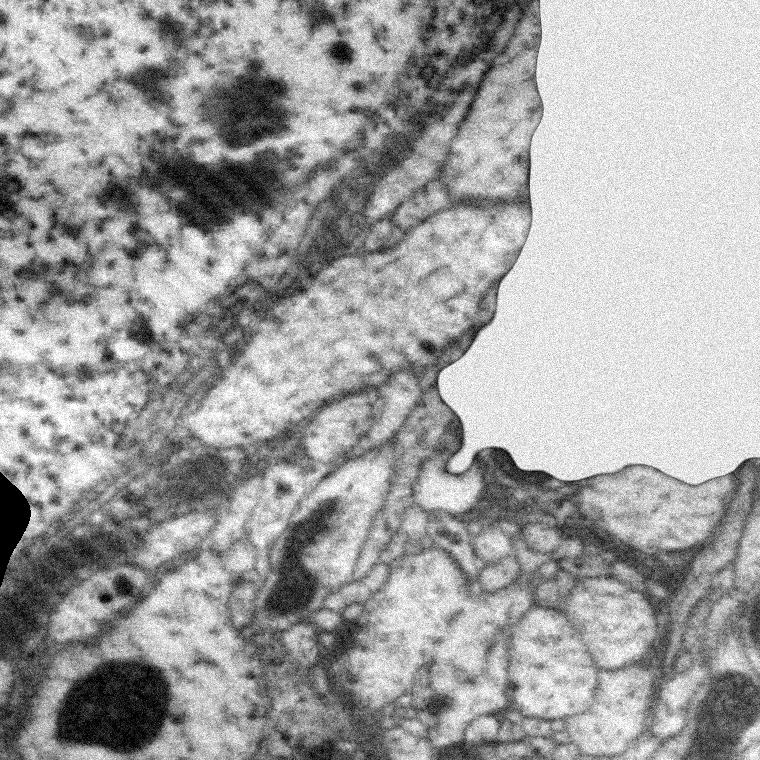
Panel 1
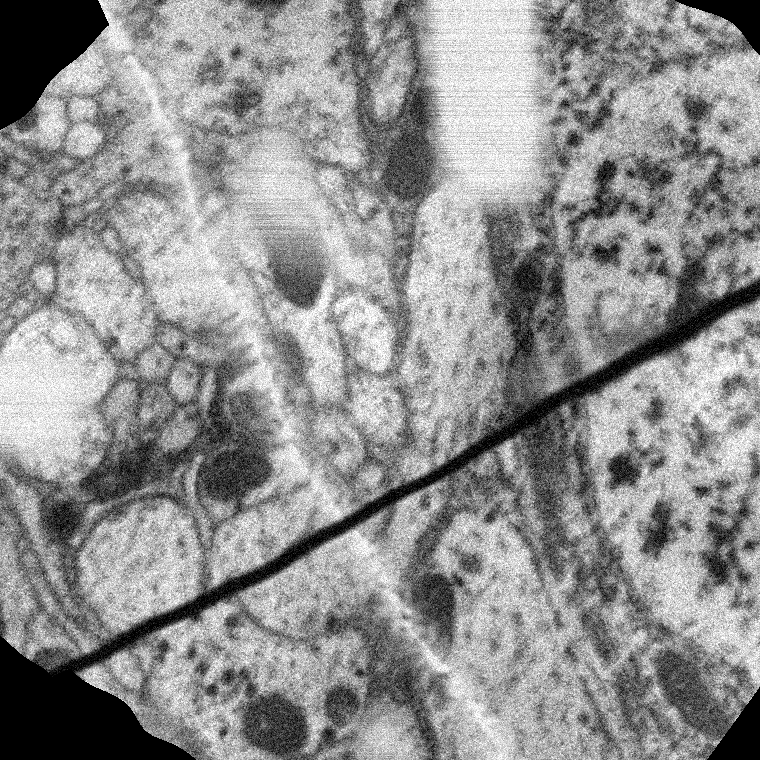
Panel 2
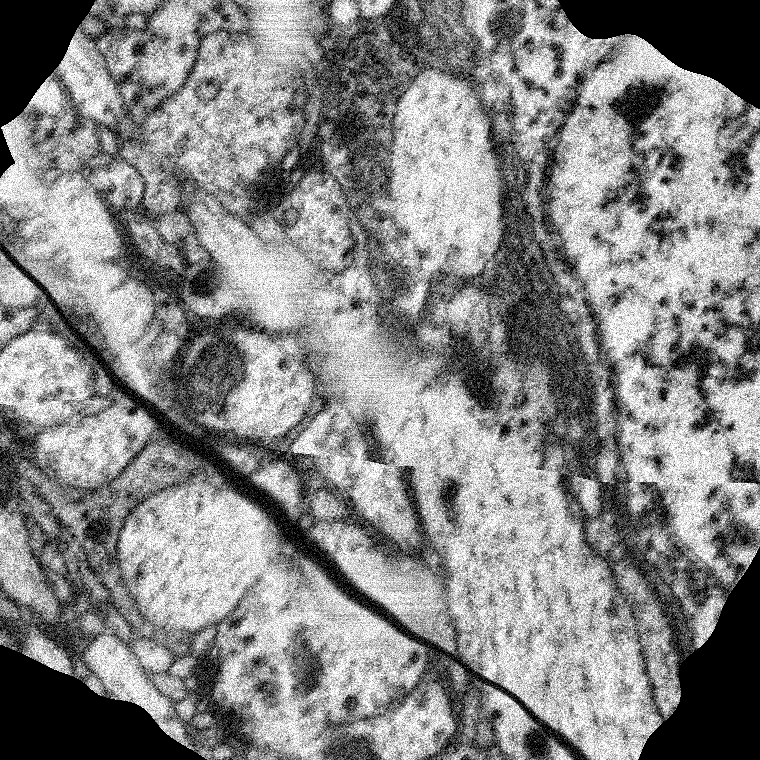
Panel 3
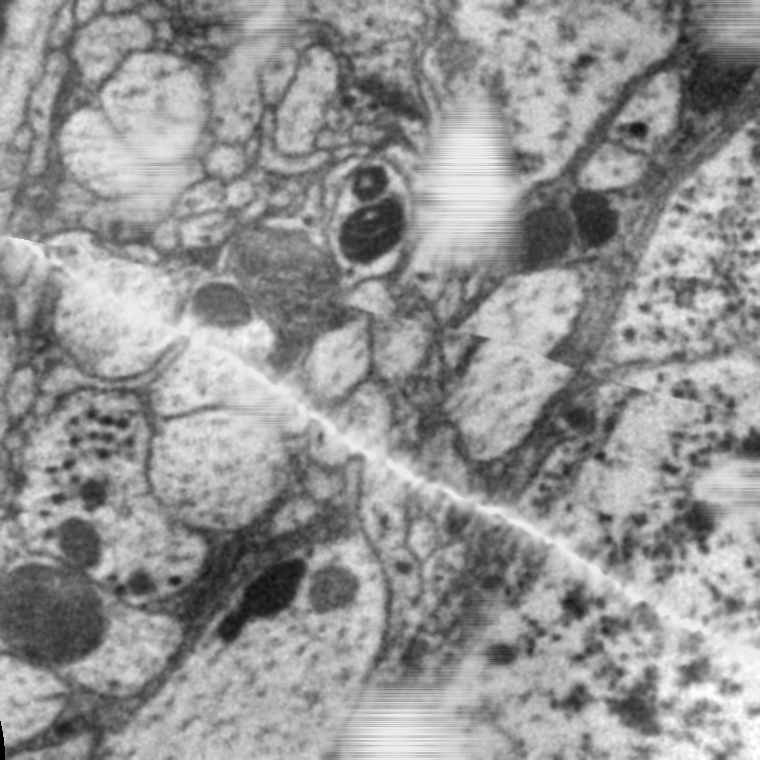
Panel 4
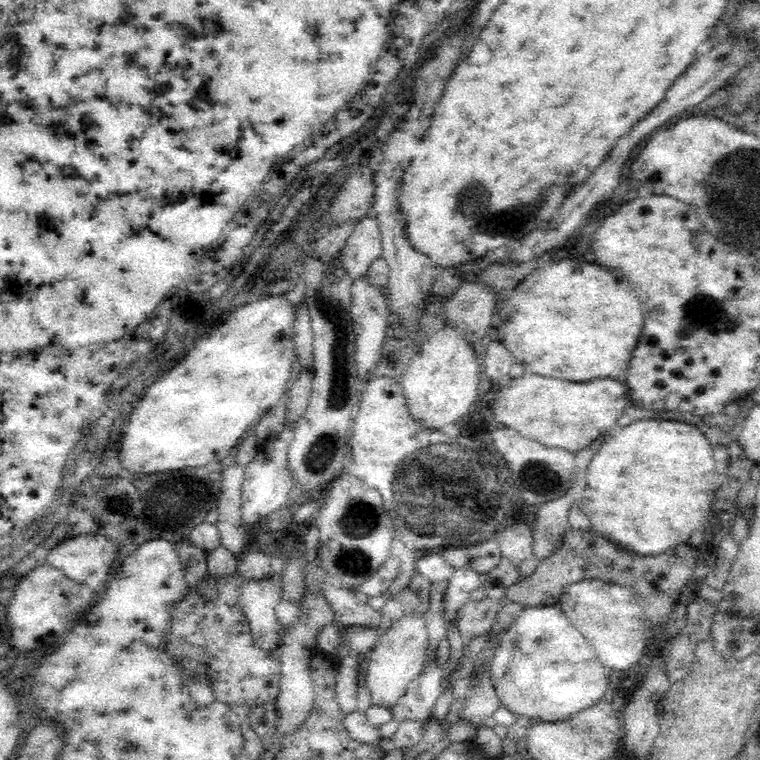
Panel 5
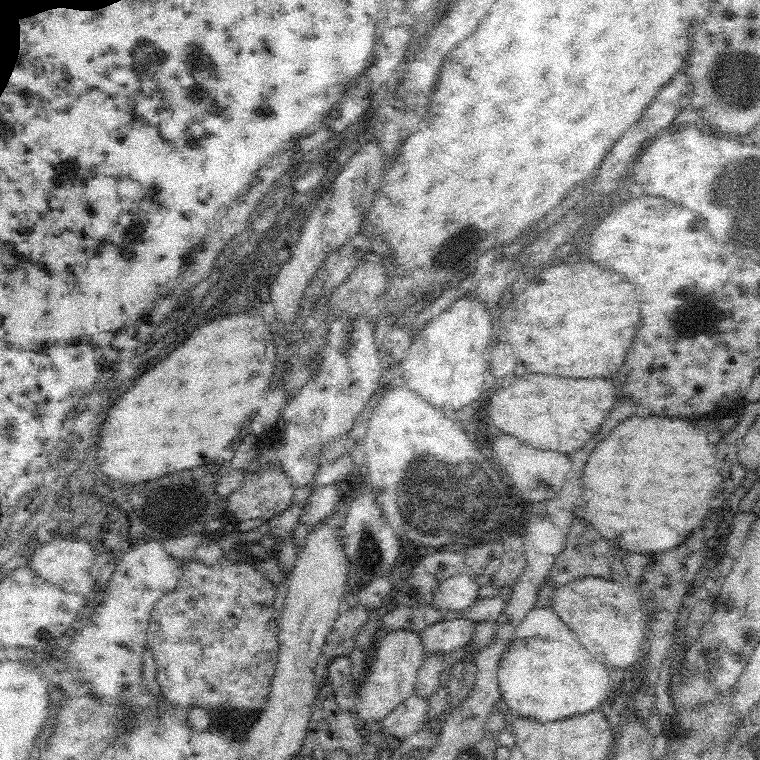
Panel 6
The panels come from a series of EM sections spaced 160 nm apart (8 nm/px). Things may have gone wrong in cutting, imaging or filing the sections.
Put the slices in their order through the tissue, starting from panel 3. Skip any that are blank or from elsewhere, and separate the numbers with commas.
3, 6, 5, 4, 2, 1

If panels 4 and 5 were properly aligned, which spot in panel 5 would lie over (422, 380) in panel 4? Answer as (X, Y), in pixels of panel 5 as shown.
(347, 375)

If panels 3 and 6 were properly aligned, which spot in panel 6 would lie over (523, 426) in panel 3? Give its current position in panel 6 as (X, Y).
(335, 211)

